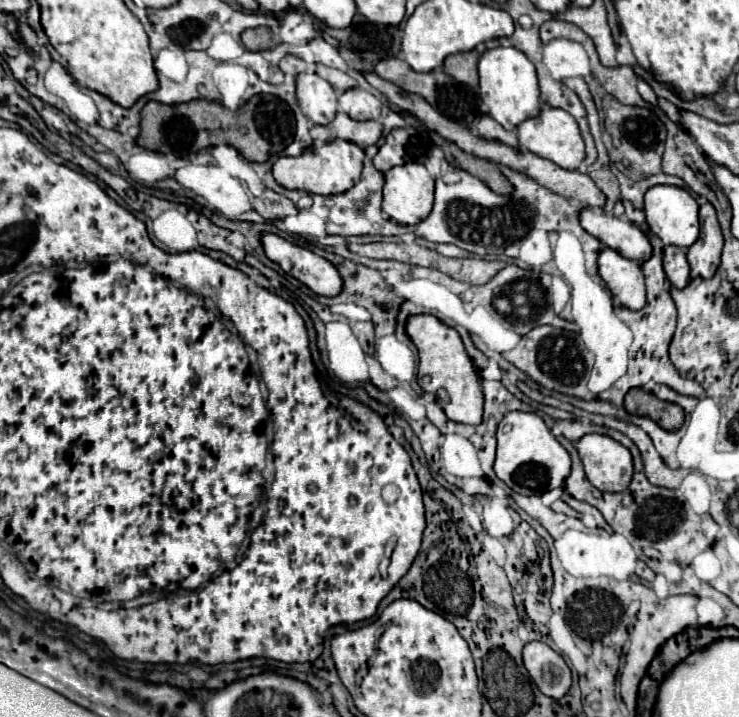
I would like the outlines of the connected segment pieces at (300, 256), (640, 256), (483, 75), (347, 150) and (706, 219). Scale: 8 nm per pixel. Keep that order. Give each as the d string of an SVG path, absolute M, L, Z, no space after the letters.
M263 234L261 242L269 260L277 262L283 272L309 286L315 294L331 298L343 290L343 278L329 260L307 248L295 246L277 234Z
M585 208L579 218L581 226L589 234L593 234L597 240L601 240L605 246L613 248L621 256L637 262L645 262L651 258L651 242L647 234L633 222L625 222L595 208Z
M493 48L485 50L478 62L480 110L493 116L503 128L517 128L523 120L537 116L539 112L539 86L531 60L517 48Z
M333 140L321 148L307 148L301 156L295 156L295 158L281 156L273 164L273 178L279 186L289 190L303 190L303 192L321 194L321 196L343 194L351 186L355 186L357 180L361 178L363 158L365 158L365 152L357 144L347 140Z
M707 202L699 210L701 220L701 234L693 246L687 248L687 260L695 276L711 278L721 264L721 250L723 250L723 234L717 222L715 208Z

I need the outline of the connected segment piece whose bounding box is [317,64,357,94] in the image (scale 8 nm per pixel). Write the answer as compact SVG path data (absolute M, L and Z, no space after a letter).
M317 64L317 74L319 74L321 78L325 78L325 80L335 88L337 94L343 94L345 90L357 86L357 82L355 82L351 76L347 76L345 72L335 70L335 68L325 68L323 64Z

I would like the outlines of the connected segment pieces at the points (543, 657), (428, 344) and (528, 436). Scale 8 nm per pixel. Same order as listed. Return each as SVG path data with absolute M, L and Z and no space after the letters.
M529 642L523 662L537 688L551 698L563 698L571 686L571 670L563 656L543 642Z
M411 316L407 320L407 334L419 350L419 374L417 382L431 394L437 394L439 388L447 390L449 400L443 404L443 412L449 420L461 424L479 424L483 418L483 390L479 372L465 352L463 340L455 328L441 322L437 316Z
M507 412L497 430L495 474L517 494L545 494L563 486L571 472L571 456L535 412Z

